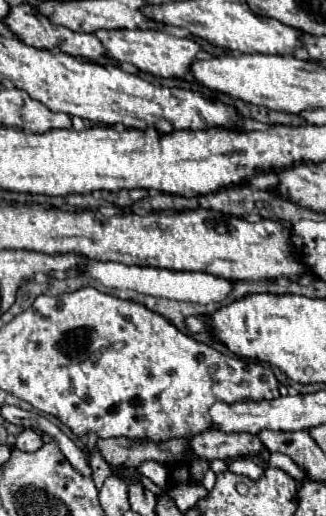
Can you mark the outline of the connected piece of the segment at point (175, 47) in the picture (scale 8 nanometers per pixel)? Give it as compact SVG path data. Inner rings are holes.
M99 30L95 34L107 48L107 56L129 62L141 72L157 78L181 78L191 70L191 64L197 60L201 46L187 38L177 38L167 30Z

